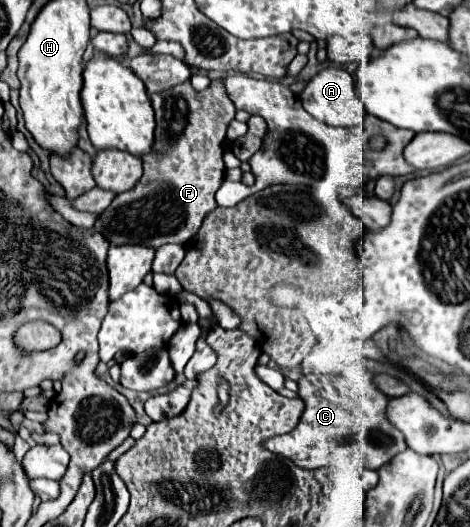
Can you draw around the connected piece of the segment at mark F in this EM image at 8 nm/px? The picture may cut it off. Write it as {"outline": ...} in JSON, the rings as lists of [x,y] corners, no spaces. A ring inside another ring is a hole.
{"outline":[[[189,81],[171,87],[169,91],[161,91],[151,95],[151,103],[155,109],[155,145],[161,153],[145,155],[143,157],[143,177],[139,183],[119,193],[111,205],[97,215],[97,223],[93,225],[95,231],[105,235],[111,245],[145,245],[145,247],[161,247],[165,243],[187,243],[201,225],[203,217],[217,207],[215,193],[221,187],[225,165],[223,165],[223,143],[225,143],[225,129],[235,117],[235,107],[225,95],[223,83],[211,81],[205,91],[195,91]]]}

